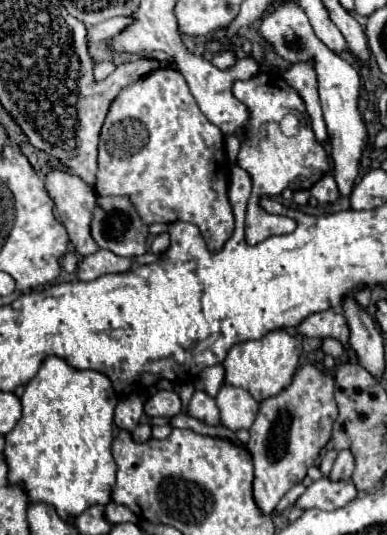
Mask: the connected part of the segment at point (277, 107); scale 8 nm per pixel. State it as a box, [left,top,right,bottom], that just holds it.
[233,72,331,196]

